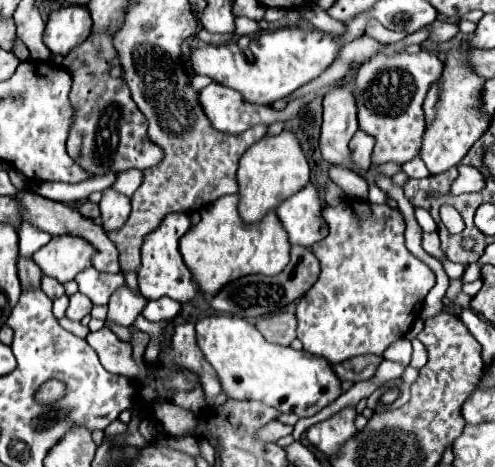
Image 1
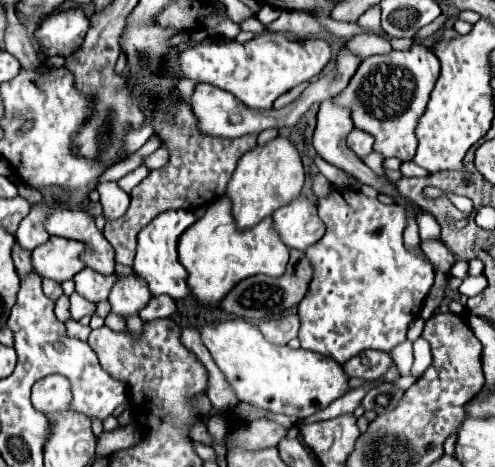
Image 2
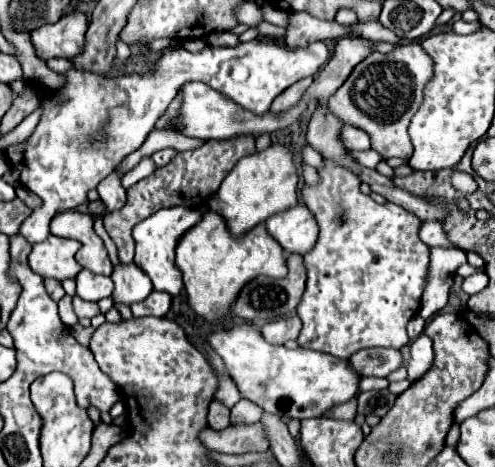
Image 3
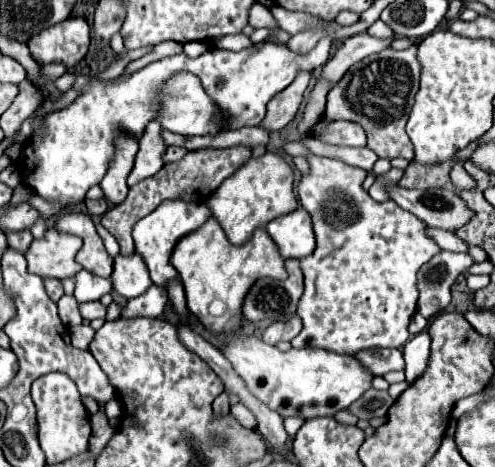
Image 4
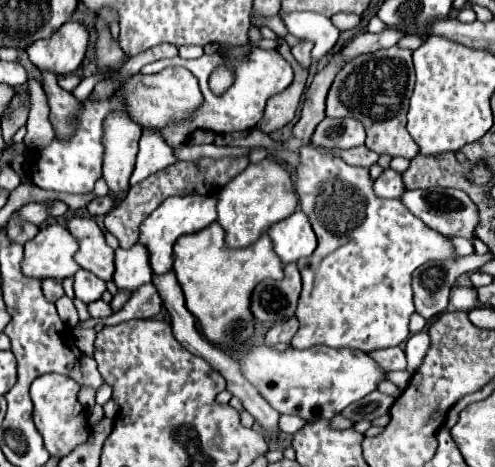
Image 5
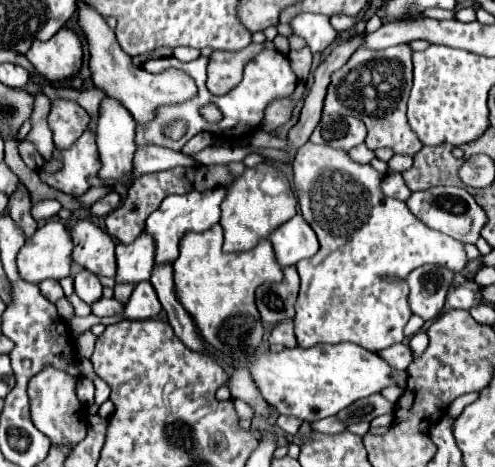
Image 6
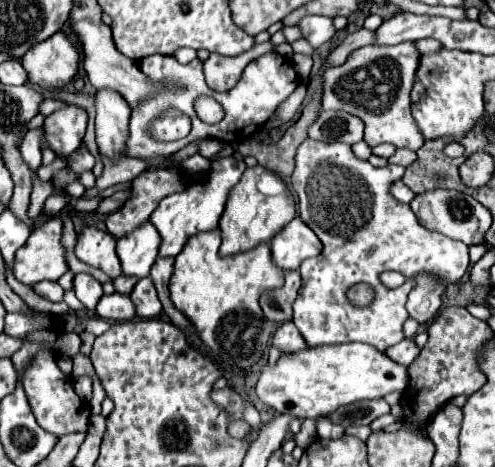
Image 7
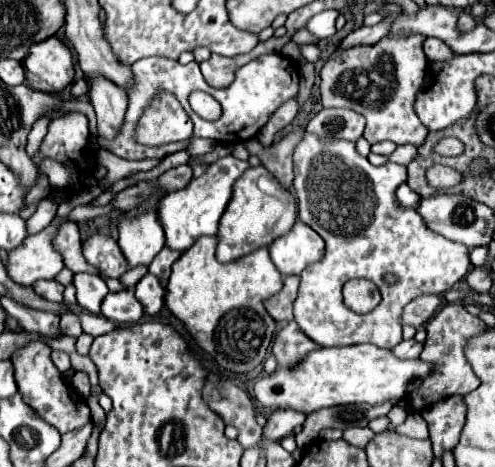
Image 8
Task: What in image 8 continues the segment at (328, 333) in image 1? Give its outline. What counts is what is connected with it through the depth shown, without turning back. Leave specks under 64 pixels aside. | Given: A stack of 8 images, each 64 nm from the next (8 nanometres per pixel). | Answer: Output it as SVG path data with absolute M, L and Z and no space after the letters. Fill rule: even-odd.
M306 132L304 140L296 146L292 186L298 196L298 218L322 236L322 240L326 242L326 252L322 260L308 264L300 274L300 290L298 290L298 298L294 300L294 322L318 346L348 346L348 344L370 342L378 348L390 350L398 342L402 342L404 306L416 294L446 292L470 270L468 248L464 244L452 242L428 230L416 210L398 204L394 192L402 182L406 182L406 166L394 162L372 166L366 158L362 158L356 152L354 142L320 140L318 136ZM384 274L394 274L398 282L392 286L386 284ZM354 278L372 280L382 294L380 304L368 314L352 312L350 308L346 308L342 300L342 286Z

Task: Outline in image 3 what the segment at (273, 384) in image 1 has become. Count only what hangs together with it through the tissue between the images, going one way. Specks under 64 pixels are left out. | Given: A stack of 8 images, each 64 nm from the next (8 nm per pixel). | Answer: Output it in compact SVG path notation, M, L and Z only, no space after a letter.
M234 324L232 328L210 332L206 336L206 344L224 360L224 366L226 366L230 378L234 380L234 384L238 386L238 392L242 394L242 398L258 404L260 408L264 408L270 414L288 416L288 418L296 418L296 420L318 418L328 408L342 404L358 394L360 378L356 376L356 372L352 372L348 362L336 360L336 356L328 356L328 354L316 352L316 350L306 350L306 348L290 350L286 346L272 346L270 342L264 340L260 330L256 330L250 324Z

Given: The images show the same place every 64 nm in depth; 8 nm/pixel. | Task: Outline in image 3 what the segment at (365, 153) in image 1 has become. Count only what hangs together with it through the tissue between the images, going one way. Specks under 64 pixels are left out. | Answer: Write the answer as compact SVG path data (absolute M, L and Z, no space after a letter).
M344 126L342 140L348 150L370 150L370 136L354 126Z

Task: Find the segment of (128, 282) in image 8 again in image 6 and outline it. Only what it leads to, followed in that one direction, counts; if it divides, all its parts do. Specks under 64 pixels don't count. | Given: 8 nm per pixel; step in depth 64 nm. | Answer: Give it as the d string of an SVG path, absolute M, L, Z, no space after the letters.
M116 284L116 286L114 286L114 298L116 298L118 302L126 304L128 298L130 298L130 294L132 294L132 290L134 290L132 284Z

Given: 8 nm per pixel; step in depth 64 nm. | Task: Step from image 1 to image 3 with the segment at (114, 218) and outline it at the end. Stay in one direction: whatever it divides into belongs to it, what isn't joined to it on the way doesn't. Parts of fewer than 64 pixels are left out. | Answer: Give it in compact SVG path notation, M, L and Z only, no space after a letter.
M116 172L108 174L108 176L98 184L96 190L98 190L98 194L100 194L100 200L102 200L104 206L106 206L106 212L114 212L114 210L124 208L124 204L126 204L126 190L122 188L120 176L116 176Z

